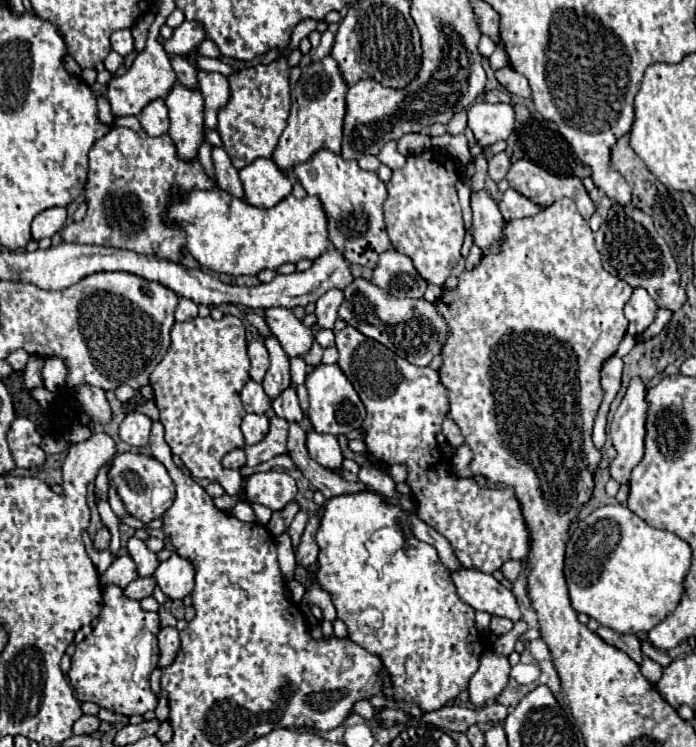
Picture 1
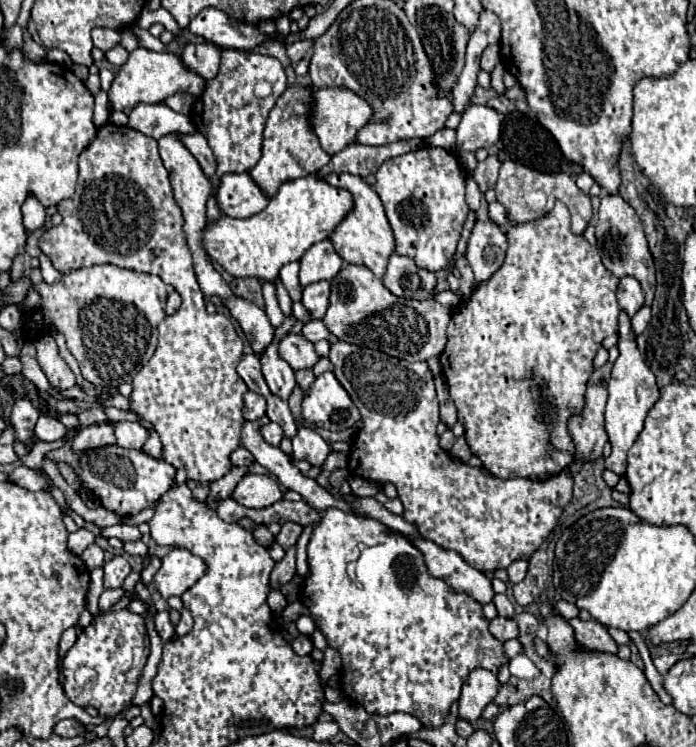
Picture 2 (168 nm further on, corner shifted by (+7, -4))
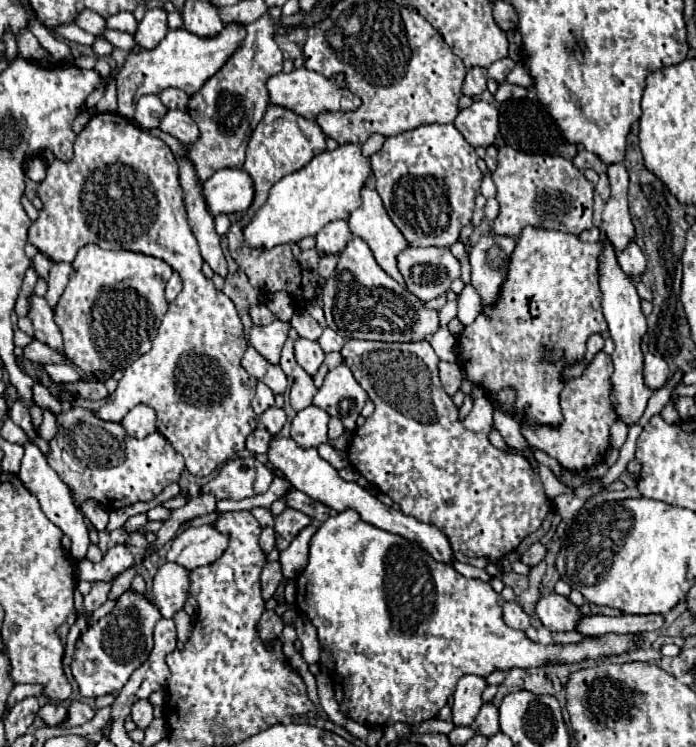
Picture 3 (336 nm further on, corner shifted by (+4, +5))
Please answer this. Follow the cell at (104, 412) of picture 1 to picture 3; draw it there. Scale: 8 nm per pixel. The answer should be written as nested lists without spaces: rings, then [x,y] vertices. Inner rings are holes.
[[[31,296],[31,310],[29,310],[29,318],[33,320],[33,328],[35,328],[35,338],[43,344],[47,344],[49,348],[53,348],[55,352],[59,352],[61,356],[65,356],[63,350],[63,336],[59,326],[53,320],[53,312],[47,306],[45,298],[39,296]]]

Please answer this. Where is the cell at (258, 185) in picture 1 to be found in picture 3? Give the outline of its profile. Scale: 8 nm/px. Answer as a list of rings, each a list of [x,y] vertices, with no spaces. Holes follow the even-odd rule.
[[[223,168],[203,182],[203,196],[213,216],[245,212],[255,198],[255,186],[245,170]]]

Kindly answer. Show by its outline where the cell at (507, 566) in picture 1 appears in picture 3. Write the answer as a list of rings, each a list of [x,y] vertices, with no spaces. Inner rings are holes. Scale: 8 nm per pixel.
[[[533,544],[533,546],[529,546],[529,550],[521,556],[521,562],[523,564],[527,564],[527,566],[535,566],[535,564],[539,564],[543,558],[545,558],[545,546],[543,544]]]

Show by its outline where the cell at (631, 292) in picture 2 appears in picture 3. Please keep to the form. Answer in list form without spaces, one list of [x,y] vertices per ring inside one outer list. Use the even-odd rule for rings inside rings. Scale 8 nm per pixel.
[[[629,244],[625,252],[617,254],[617,260],[623,272],[631,278],[639,278],[645,272],[645,254],[637,244]]]

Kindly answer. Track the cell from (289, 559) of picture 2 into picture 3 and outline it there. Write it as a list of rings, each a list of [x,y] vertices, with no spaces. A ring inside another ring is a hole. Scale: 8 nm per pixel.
[[[279,560],[267,562],[267,564],[265,564],[265,570],[261,572],[261,584],[263,584],[265,600],[269,600],[269,598],[275,594],[275,590],[277,590],[277,586],[279,586],[281,580],[283,580],[283,572],[281,572]]]

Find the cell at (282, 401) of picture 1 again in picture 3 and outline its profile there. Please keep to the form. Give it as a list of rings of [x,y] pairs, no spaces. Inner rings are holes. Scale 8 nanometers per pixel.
[[[275,320],[269,326],[253,326],[249,334],[249,342],[267,362],[277,366],[281,360],[283,344],[287,340],[287,332],[289,326],[281,320]]]

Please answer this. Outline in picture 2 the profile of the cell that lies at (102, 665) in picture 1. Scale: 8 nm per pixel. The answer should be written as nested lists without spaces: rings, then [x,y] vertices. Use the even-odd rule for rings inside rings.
[[[128,609],[110,611],[100,615],[92,625],[88,625],[70,647],[62,661],[64,673],[64,693],[72,703],[78,707],[96,707],[102,717],[114,717],[130,703],[132,695],[136,693],[138,679],[142,675],[146,655],[148,655],[148,635],[144,617],[136,615]],[[142,649],[144,657],[138,665],[134,665],[134,651]],[[118,675],[124,675],[124,683],[118,683]]]

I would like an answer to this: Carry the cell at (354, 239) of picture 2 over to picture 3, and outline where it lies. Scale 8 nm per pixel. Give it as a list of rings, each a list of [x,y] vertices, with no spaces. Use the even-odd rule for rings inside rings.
[[[363,186],[361,198],[363,198],[361,208],[353,210],[353,214],[351,214],[349,220],[347,220],[347,222],[349,222],[349,230],[353,232],[353,236],[365,240],[365,242],[369,244],[369,248],[373,250],[375,260],[379,262],[379,266],[381,266],[391,278],[395,278],[397,282],[403,284],[403,278],[401,278],[401,274],[399,274],[399,270],[397,270],[397,260],[395,260],[395,258],[397,258],[397,254],[399,254],[403,248],[407,248],[407,240],[403,238],[403,234],[399,232],[399,228],[391,222],[391,218],[387,216],[387,210],[383,208],[383,202],[381,202],[381,196],[377,194],[377,190],[371,190],[369,186]]]

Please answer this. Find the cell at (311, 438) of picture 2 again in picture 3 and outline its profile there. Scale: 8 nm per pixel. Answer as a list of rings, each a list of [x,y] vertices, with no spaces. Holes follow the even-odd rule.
[[[307,406],[305,410],[297,412],[291,422],[291,438],[301,448],[317,448],[329,442],[327,436],[327,422],[329,414],[317,406]]]

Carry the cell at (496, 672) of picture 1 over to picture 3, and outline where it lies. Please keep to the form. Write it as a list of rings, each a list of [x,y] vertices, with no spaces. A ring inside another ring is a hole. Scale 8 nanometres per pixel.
[[[465,674],[459,682],[457,682],[457,690],[455,690],[455,704],[453,704],[453,724],[455,726],[469,726],[475,716],[479,714],[483,700],[481,694],[487,688],[487,680],[483,676],[475,676],[475,674]]]

